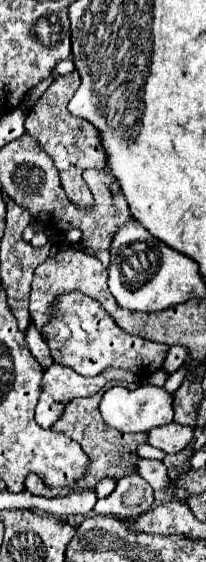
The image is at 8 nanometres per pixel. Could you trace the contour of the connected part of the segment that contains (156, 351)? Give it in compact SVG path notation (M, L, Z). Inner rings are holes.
M80 291L60 295L56 303L52 303L50 315L52 319L44 325L42 337L50 349L54 363L68 365L82 377L96 377L108 367L128 369L138 377L146 377L146 373L154 373L160 369L164 353L168 351L168 345L164 343L146 341L122 331L96 299Z

